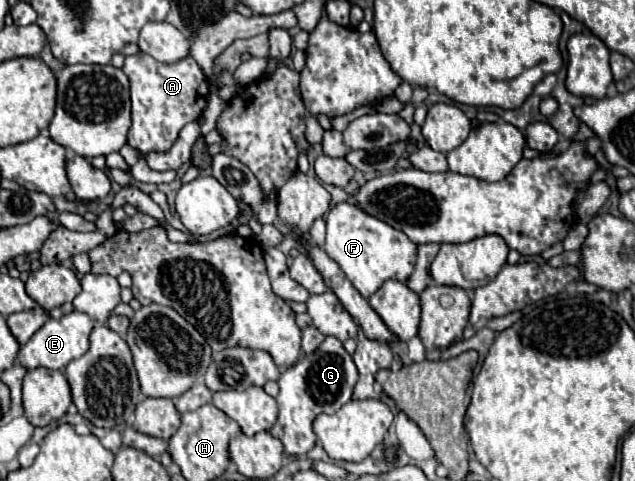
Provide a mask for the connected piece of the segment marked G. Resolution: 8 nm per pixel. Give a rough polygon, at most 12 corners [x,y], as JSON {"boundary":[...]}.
{"boundary":[[336,337],[278,379],[284,453],[316,445],[312,421],[352,399],[356,365]]}

